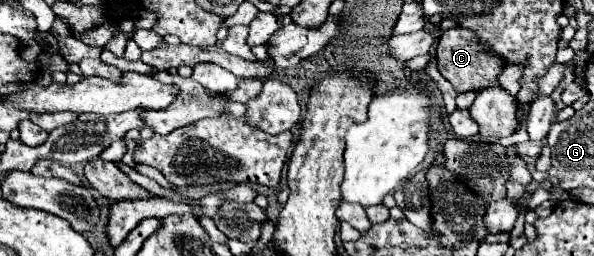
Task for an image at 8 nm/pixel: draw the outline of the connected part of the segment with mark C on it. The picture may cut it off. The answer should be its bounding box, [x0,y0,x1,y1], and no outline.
[439,28,503,92]

